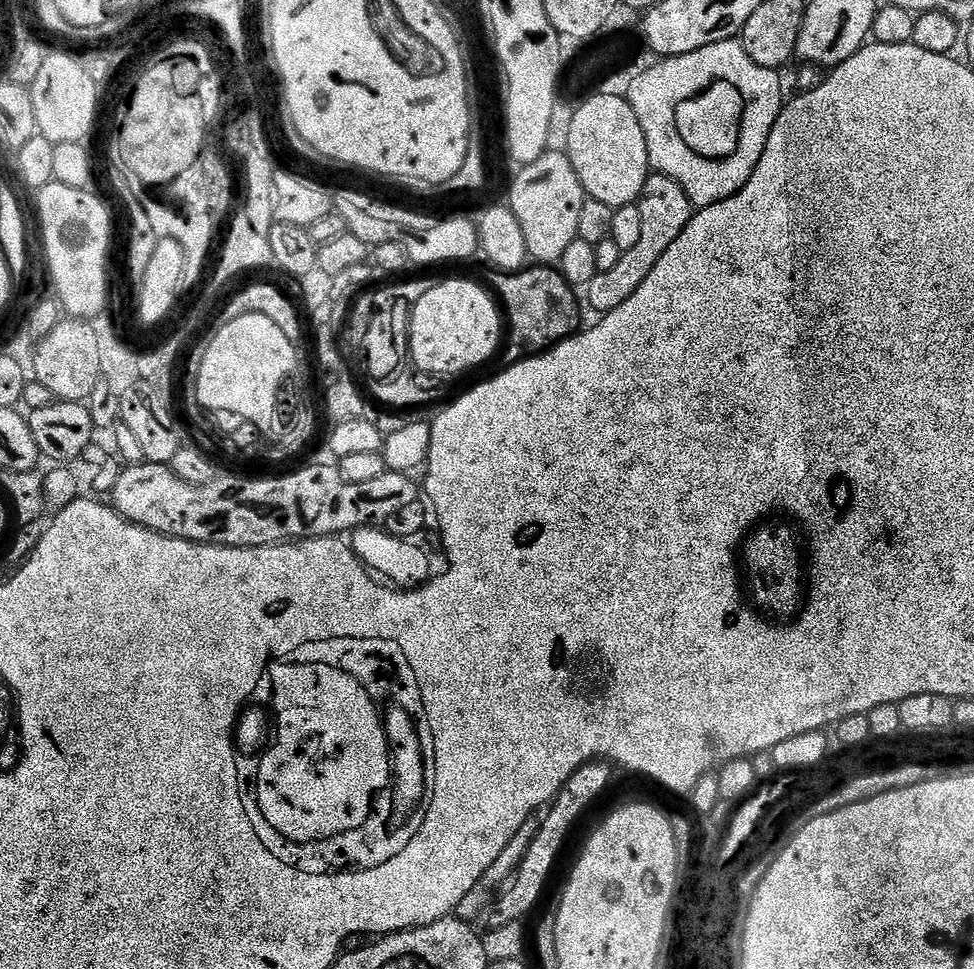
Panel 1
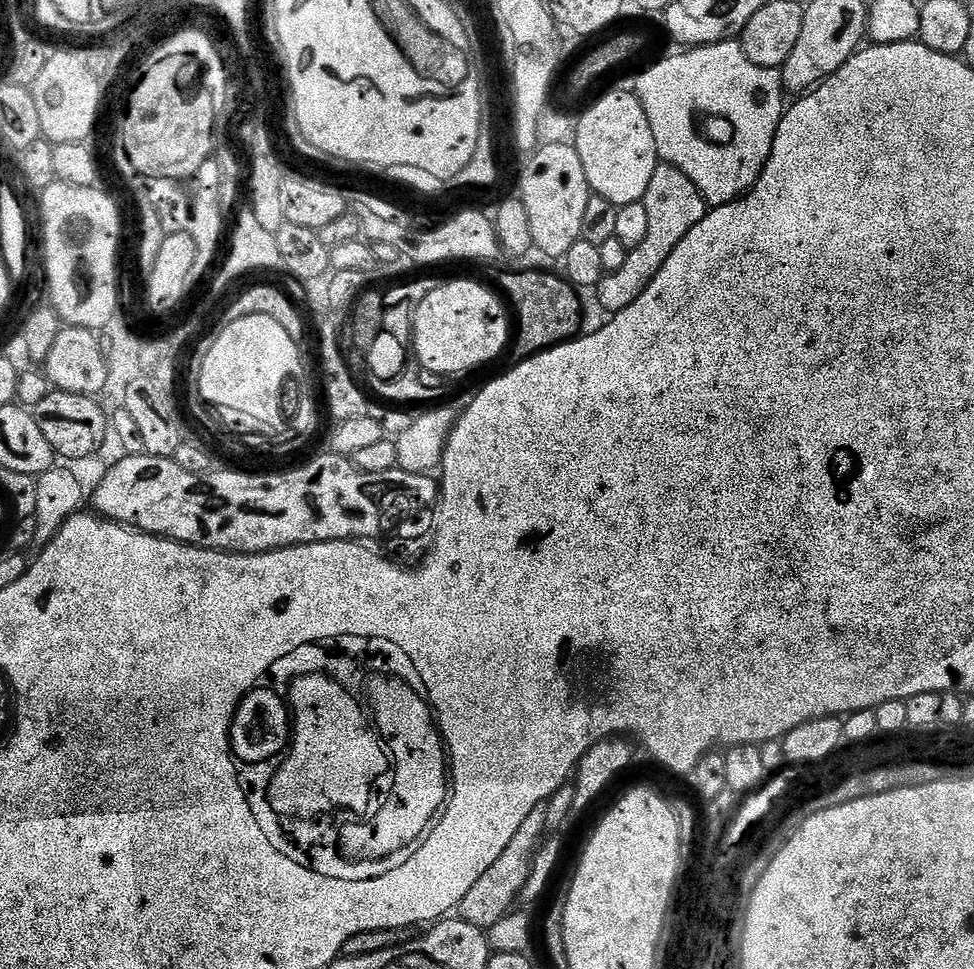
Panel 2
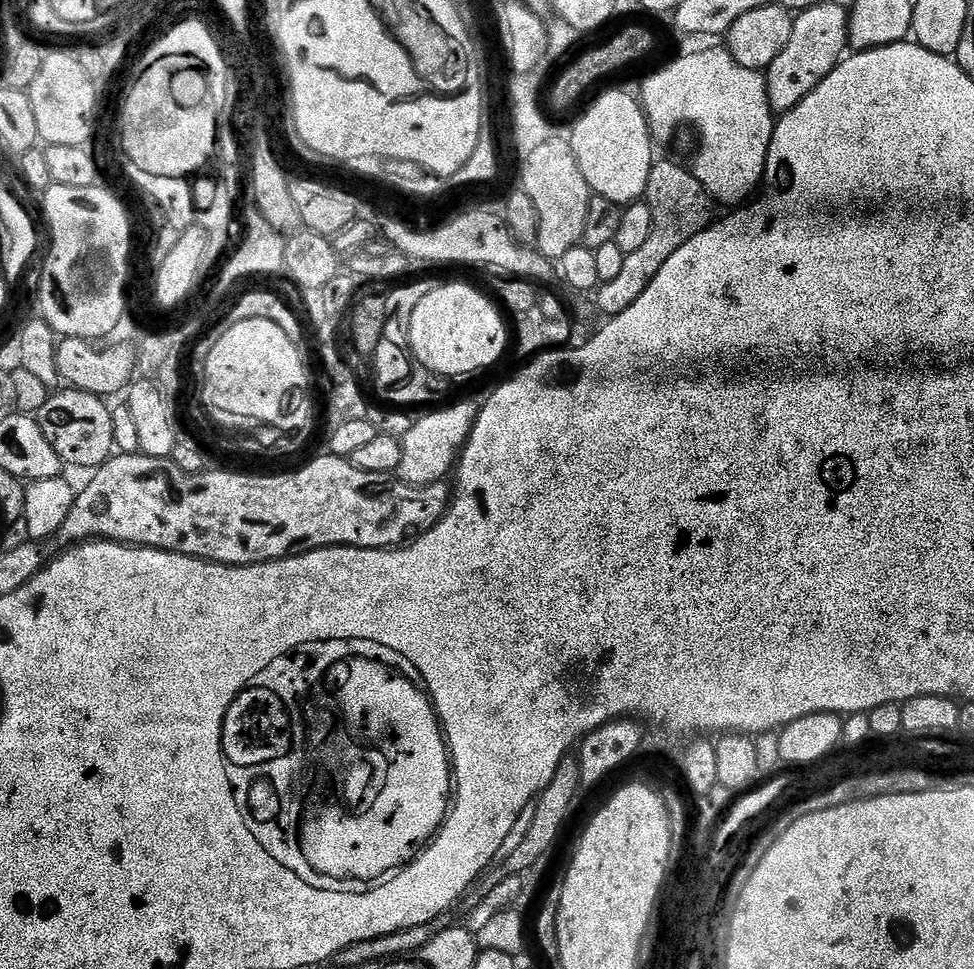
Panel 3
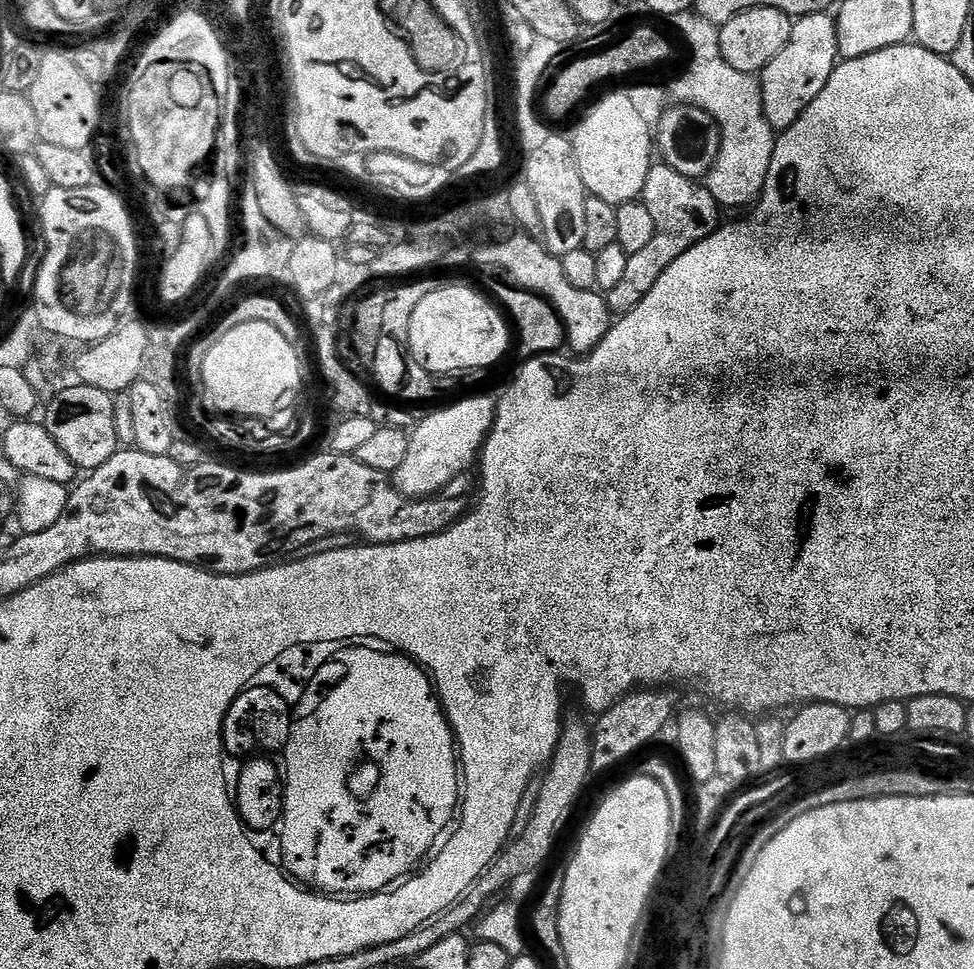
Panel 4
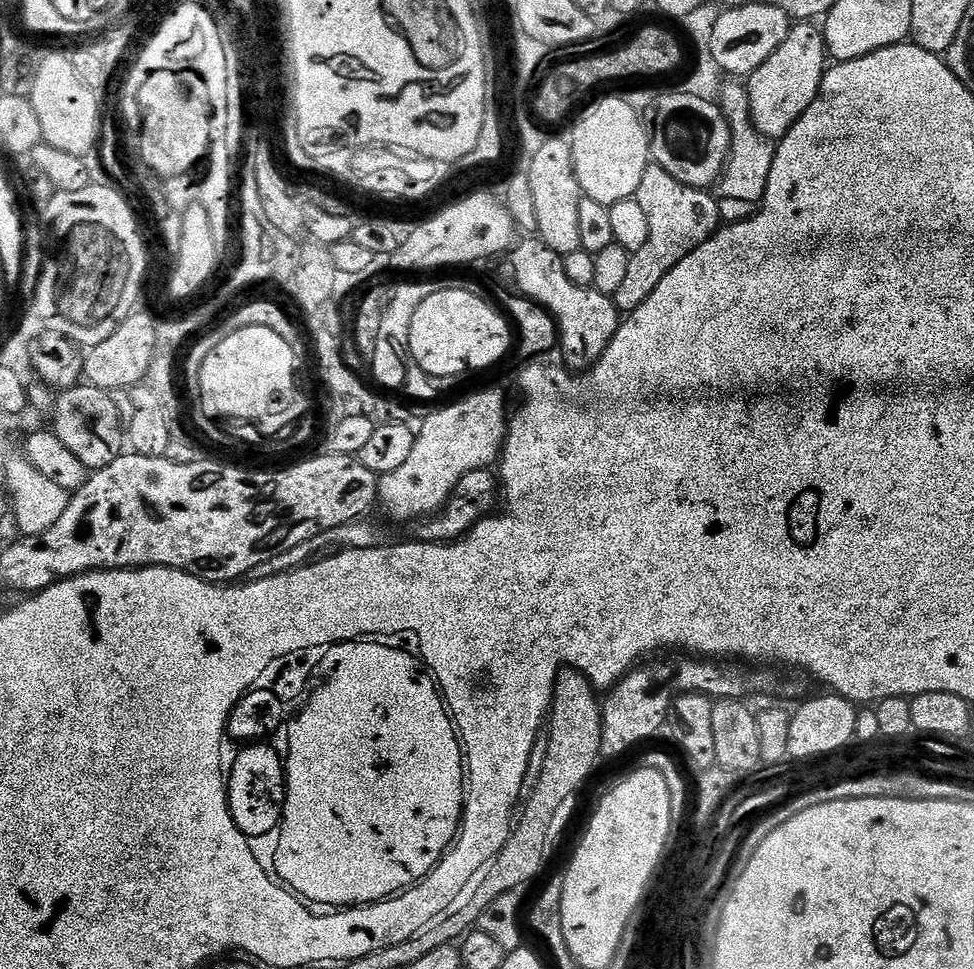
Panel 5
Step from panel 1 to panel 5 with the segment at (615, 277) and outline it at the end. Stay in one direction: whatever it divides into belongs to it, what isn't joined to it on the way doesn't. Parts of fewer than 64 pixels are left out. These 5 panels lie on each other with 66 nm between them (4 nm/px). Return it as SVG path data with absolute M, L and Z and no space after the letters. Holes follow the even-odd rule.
M649 163L634 198L650 222L650 238L646 238L646 246L642 246L642 250L630 255L630 270L626 270L626 279L614 297L620 313L638 310L638 306L642 306L642 302L654 294L658 282L662 282L662 278L666 278L666 274L674 270L678 262L682 262L682 258L698 250L698 246L705 244L718 231L722 224L720 208L716 205L717 197L712 197L712 194L702 188L684 185L660 164Z

